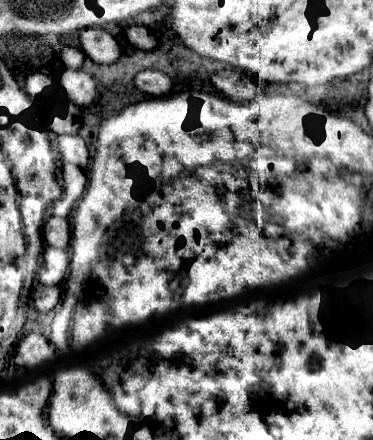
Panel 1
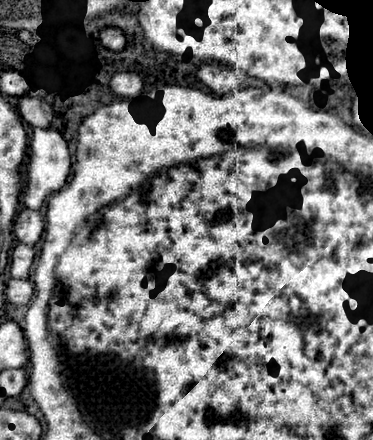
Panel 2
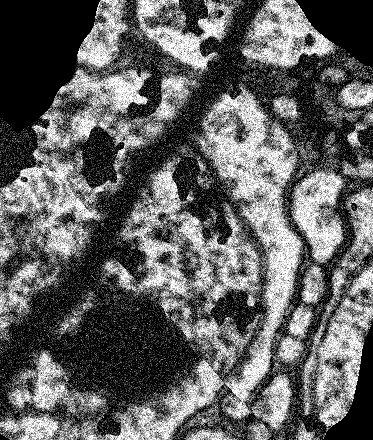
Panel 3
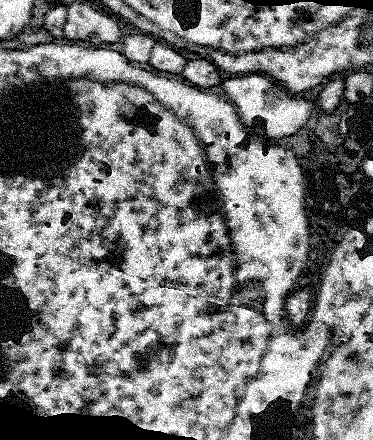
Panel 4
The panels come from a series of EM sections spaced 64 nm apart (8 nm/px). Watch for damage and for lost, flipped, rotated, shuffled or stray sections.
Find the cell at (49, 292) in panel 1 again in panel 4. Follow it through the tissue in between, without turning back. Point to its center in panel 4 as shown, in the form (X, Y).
(137, 47)

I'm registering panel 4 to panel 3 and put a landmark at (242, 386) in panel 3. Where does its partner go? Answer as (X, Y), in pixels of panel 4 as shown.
(82, 59)

